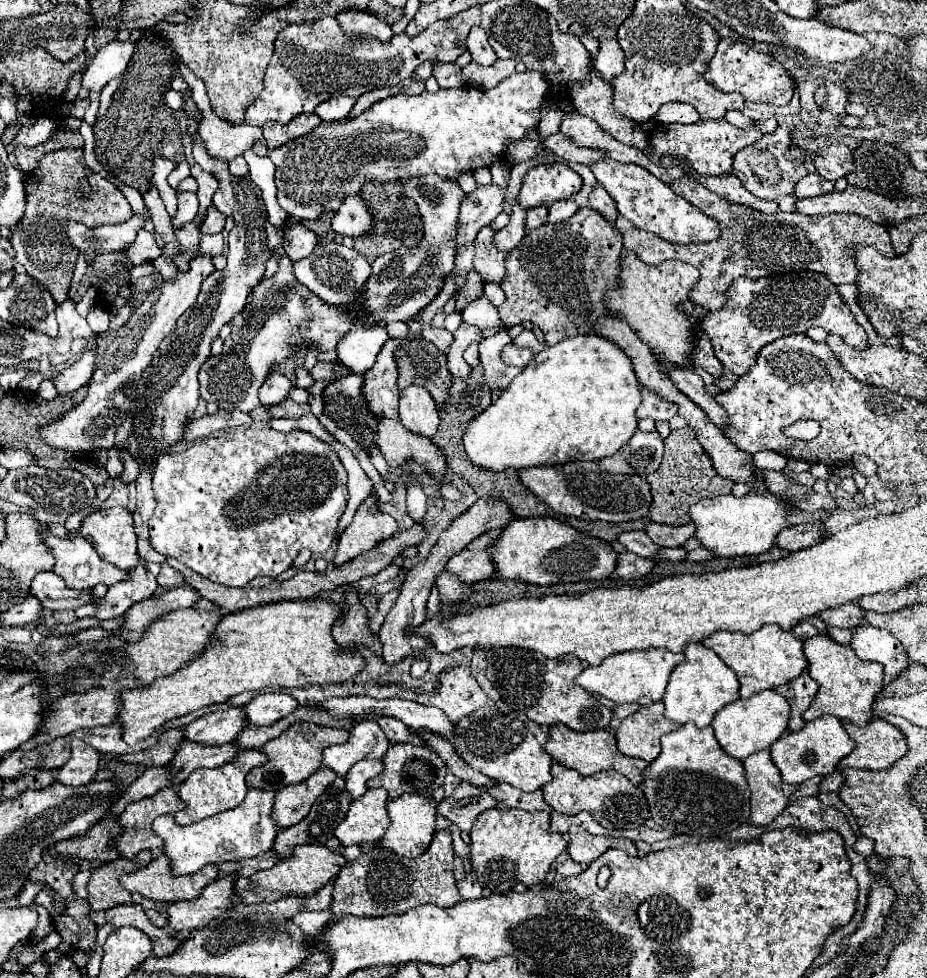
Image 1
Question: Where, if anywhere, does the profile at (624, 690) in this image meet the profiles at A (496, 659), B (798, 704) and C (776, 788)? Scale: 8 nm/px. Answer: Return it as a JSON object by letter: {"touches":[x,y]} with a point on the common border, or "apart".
{"A":{"touches":[578,685]},"B":"apart","C":"apart"}

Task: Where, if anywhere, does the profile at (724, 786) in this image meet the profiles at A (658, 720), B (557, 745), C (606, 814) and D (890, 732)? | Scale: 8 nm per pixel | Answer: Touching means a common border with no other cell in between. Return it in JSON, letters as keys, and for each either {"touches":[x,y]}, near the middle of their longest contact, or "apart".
{"A":{"touches":[659,742]},"B":{"touches":[642,773]},"C":{"touches":[646,801]},"D":"apart"}

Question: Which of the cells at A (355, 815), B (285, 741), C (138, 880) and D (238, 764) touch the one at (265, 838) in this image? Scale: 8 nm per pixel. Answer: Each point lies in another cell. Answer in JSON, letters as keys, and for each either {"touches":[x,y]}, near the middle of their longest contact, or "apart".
{"A":"apart","B":{"touches":[263,789]},"C":{"touches":[187,874]},"D":{"touches":[212,815]}}

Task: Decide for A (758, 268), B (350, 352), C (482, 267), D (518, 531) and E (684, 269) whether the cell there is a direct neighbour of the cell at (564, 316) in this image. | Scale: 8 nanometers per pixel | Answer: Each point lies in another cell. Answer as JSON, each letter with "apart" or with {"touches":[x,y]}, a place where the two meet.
{"A":{"touches":[622,242]},"B":"apart","C":{"touches":[505,268]},"D":"apart","E":{"touches":[615,287]}}

